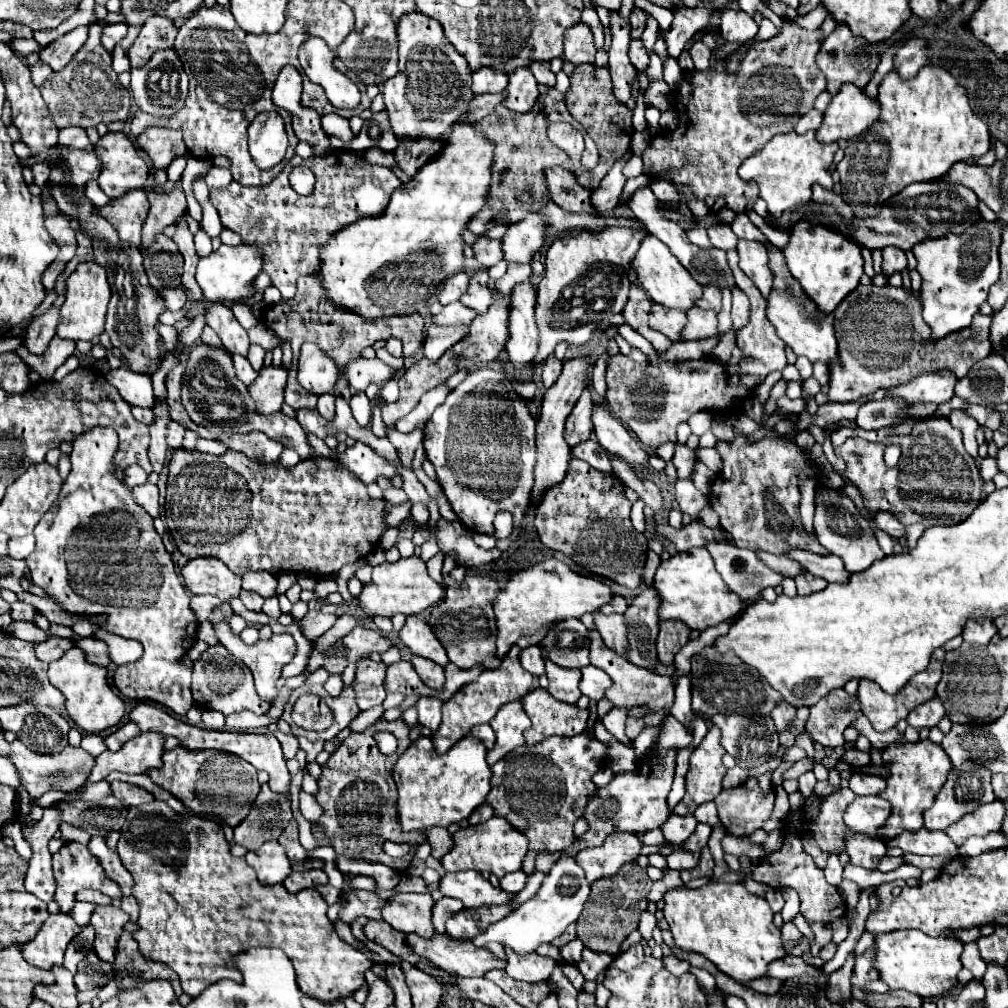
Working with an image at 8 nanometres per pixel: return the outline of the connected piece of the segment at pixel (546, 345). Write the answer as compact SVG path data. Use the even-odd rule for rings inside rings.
M630 219L634 227L606 227L602 231L572 231L564 237L554 239L546 253L546 269L538 285L536 299L536 321L540 327L540 349L534 361L542 361L554 353L554 347L564 341L568 345L584 345L598 331L602 319L608 319L622 311L628 299L628 273L630 259L636 255L638 245L648 237L640 219ZM598 273L598 299L596 297L574 297L578 285L586 285Z

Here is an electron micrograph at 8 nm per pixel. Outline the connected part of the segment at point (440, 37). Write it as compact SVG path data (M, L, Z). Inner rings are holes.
M414 11L410 15L404 15L398 21L398 43L402 45L400 47L400 57L418 57L418 59L404 61L400 71L380 87L380 91L384 95L386 111L390 115L392 131L398 139L418 139L418 137L436 139L436 137L442 137L450 131L450 127L462 115L466 115L466 111L470 107L470 101L474 97L472 87L470 87L470 73L472 71L470 71L466 59L462 55L458 55L456 49L452 47L452 43L446 39L446 35L442 31L442 25L434 19L418 13L418 11Z

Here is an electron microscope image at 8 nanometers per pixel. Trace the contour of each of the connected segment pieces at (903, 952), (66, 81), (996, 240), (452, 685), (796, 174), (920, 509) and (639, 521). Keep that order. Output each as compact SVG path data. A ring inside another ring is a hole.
M916 929L890 931L876 935L874 939L874 967L890 989L904 989L920 997L942 997L952 989L956 975L962 969L962 947L964 945L952 937L928 937Z
M100 23L90 25L90 33L86 43L82 45L82 51L78 51L78 55L74 55L74 59L62 71L52 73L42 87L42 97L58 129L70 125L88 129L96 127L98 123L124 121L132 113L130 91L120 85L118 75L112 69L112 57L102 47L100 35L102 35L102 25Z
M980 219L962 235L924 239L914 245L912 251L918 259L918 273L922 275L922 315L932 327L934 337L944 337L970 327L972 317L988 297L988 289L1000 277L998 247L1002 243L1002 229L1002 221L988 223L986 219Z
M449 662L448 665L444 668L445 670L445 685L444 691L438 695L442 701L450 699L462 685L466 683L472 683L480 673L482 673L482 665L478 667L472 667L472 669L461 670L453 663Z
M784 133L774 135L760 151L756 151L752 157L748 157L740 169L738 175L742 179L754 179L760 187L760 197L768 203L768 213L774 217L780 217L784 211L808 203L812 197L812 185L820 183L826 189L834 187L834 179L830 173L834 153L838 151L838 143L818 143L816 133Z
M924 419L914 425L910 435L894 437L894 443L902 449L902 457L894 469L888 469L882 459L888 443L870 443L860 437L850 437L844 441L842 447L834 449L836 457L846 463L844 475L862 491L864 505L868 507L870 513L890 511L890 513L898 515L898 519L904 525L912 525L912 523L920 523L924 527L954 525L954 523L960 523L962 519L966 519L970 515L970 511L974 511L974 507L978 507L980 499L984 499L984 491L982 491L984 481L980 477L976 459L970 457L968 451L964 449L962 433L954 427L950 427L950 423L946 419Z
M638 499L634 505L632 505L632 525L634 525L634 529L636 531L644 531L644 513L642 513L642 509L644 509L644 501L642 499Z

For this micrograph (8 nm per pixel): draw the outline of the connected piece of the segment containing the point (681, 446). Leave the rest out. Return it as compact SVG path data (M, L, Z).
M676 443L676 451L674 451L674 457L672 457L672 463L676 465L680 479L682 477L690 477L692 467L694 467L694 459L696 459L694 451L686 443Z

